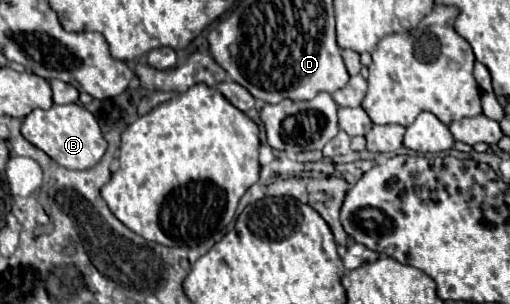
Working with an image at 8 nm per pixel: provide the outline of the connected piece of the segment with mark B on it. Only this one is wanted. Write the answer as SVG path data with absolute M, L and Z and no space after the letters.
M79 103L53 105L47 111L35 109L31 115L23 119L21 133L29 143L45 151L53 161L67 169L89 169L97 165L107 151L107 141L103 139L97 119Z

